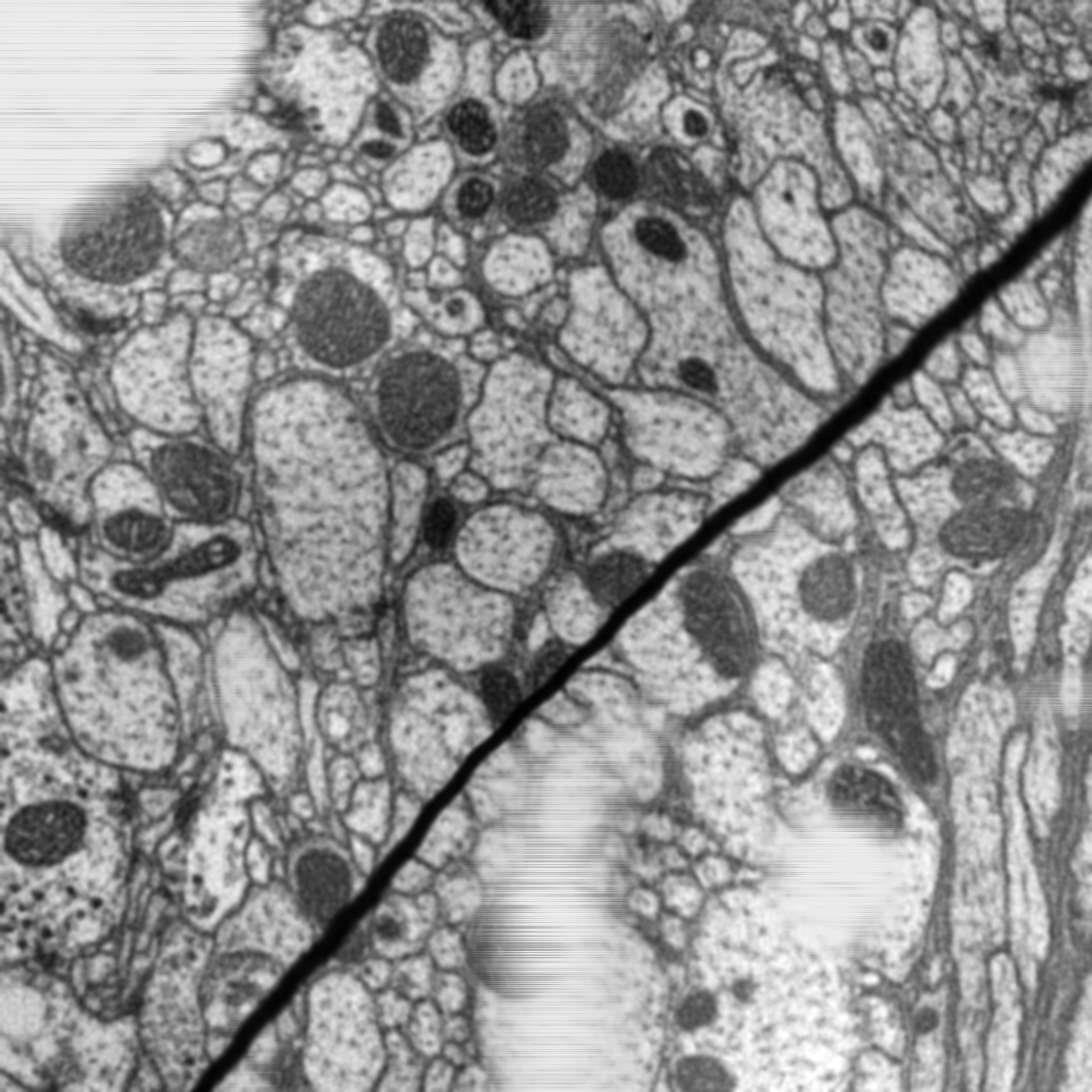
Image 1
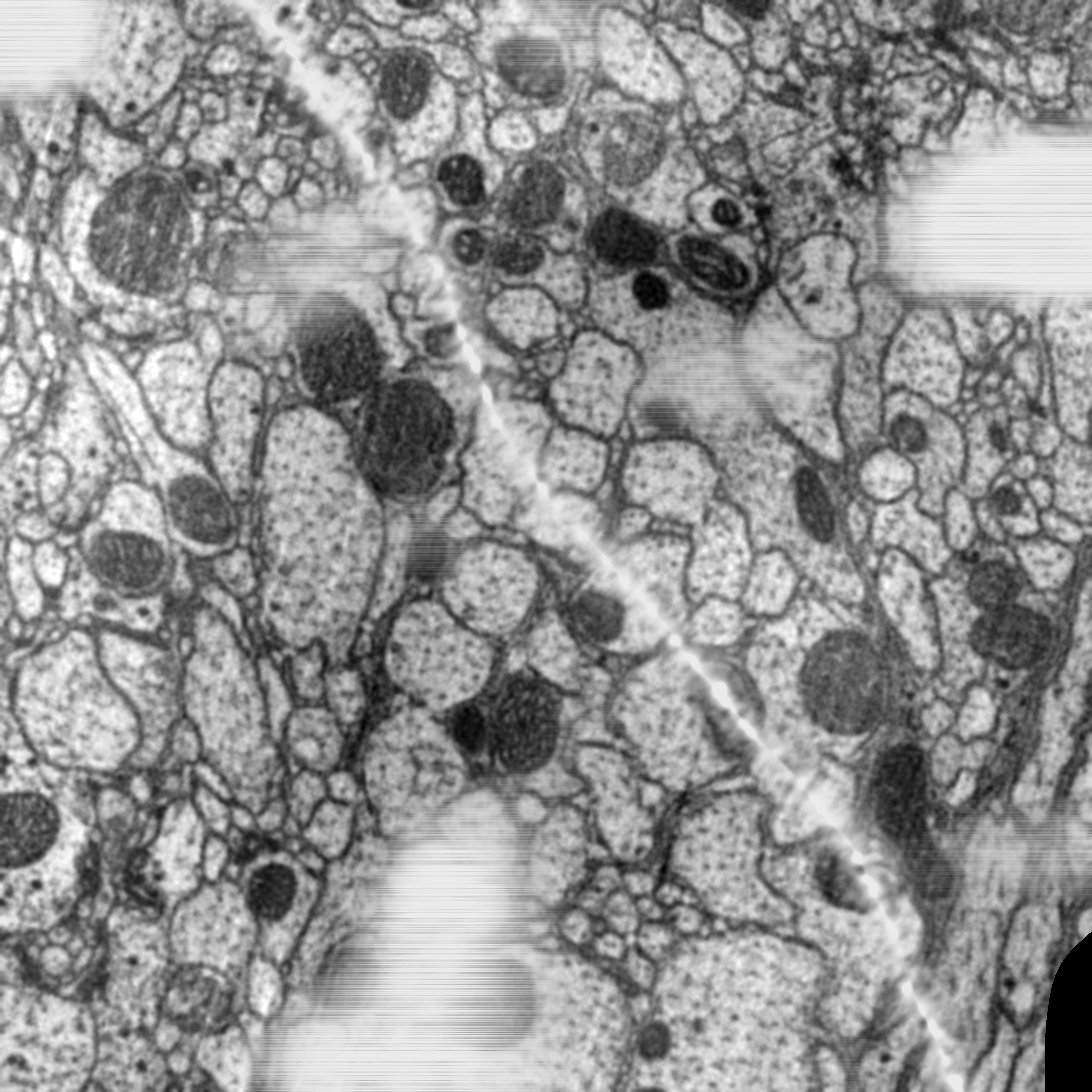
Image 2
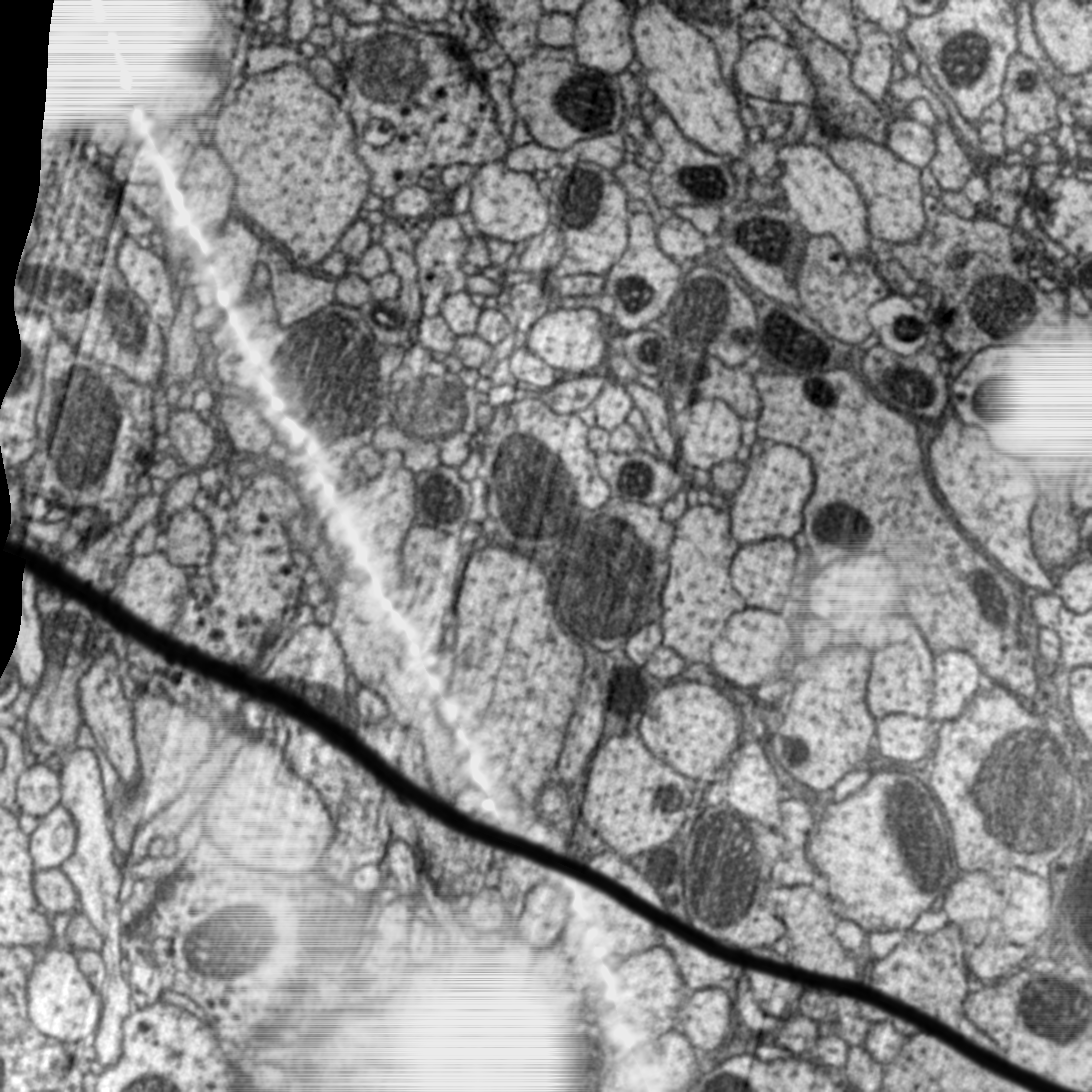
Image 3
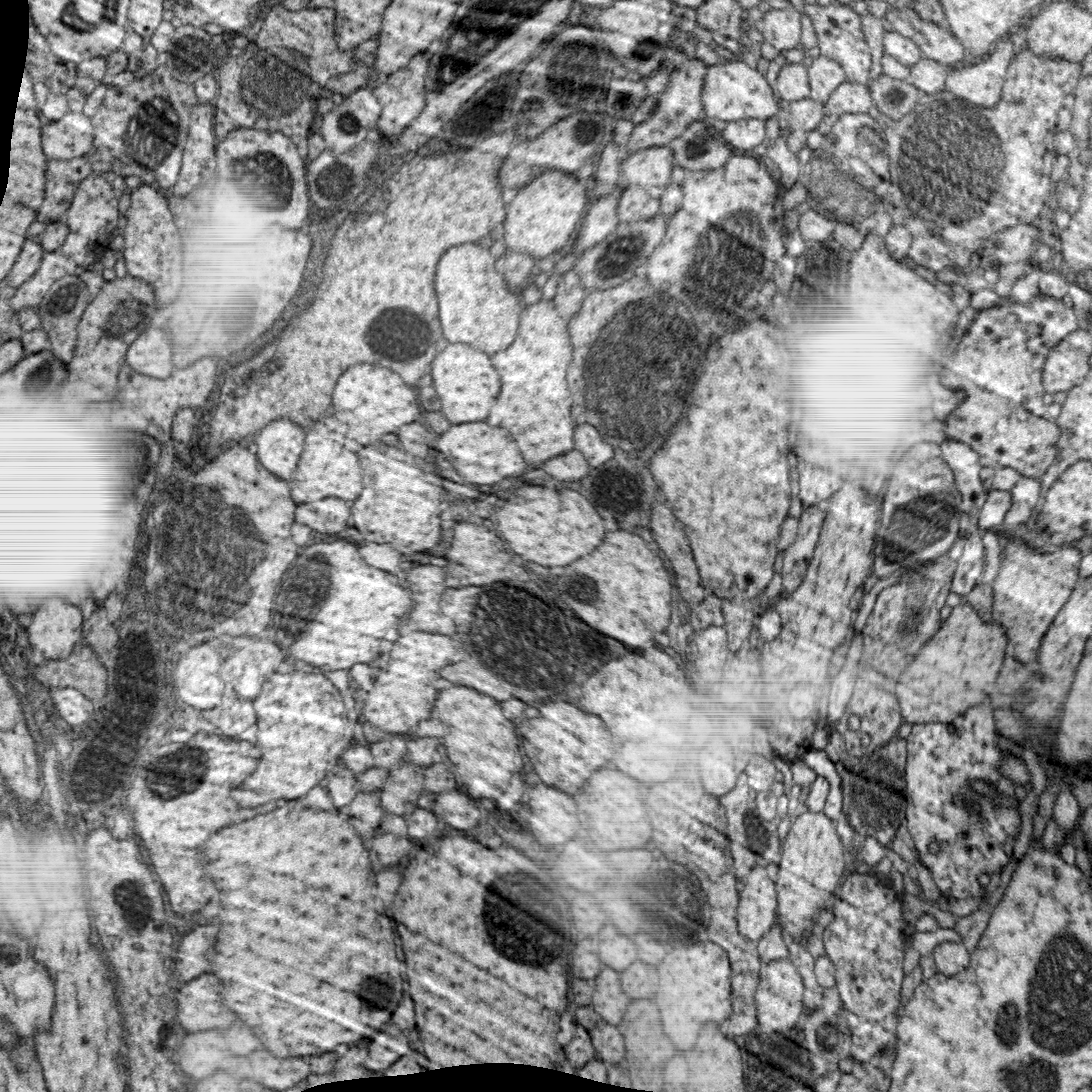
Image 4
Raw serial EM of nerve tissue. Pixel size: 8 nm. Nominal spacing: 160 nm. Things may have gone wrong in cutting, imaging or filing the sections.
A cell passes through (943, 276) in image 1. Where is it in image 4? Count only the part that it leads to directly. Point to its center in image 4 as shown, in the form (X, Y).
(152, 247)

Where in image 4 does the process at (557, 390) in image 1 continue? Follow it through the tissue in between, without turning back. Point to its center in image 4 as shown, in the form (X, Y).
(469, 390)

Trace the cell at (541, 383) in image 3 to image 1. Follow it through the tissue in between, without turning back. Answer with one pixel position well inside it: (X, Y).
(345, 205)

